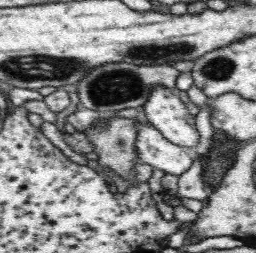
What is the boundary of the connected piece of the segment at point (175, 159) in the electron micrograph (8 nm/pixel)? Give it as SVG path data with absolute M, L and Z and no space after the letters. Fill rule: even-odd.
M140 123L137 130L135 148L141 163L178 176L192 167L192 157L186 153L186 149L168 141L152 125Z

